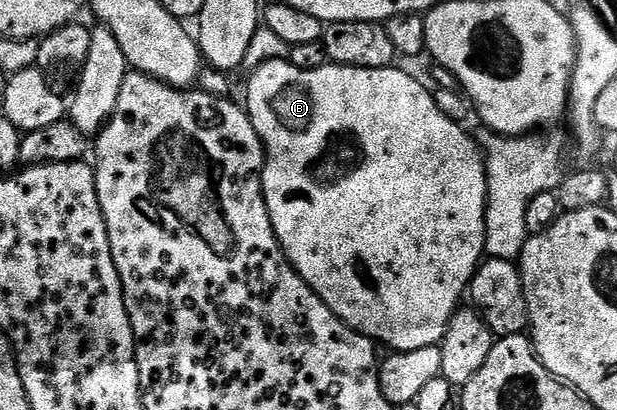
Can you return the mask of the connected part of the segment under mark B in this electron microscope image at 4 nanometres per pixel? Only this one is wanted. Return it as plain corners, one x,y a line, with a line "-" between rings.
288,59
268,60
254,69
249,78
247,111
265,147
265,169
261,175
263,194
271,226
294,270
344,324
362,332
378,345
386,344
386,349
395,352
440,345
451,318
462,307
464,300
461,299
466,299
473,275
481,267
487,252
485,218
489,203
489,178
478,141
474,137
472,140
461,129
464,127
438,106
432,91
428,92
415,77
400,72
397,66
348,68
327,62
319,70
299,70
299,66
289,63

